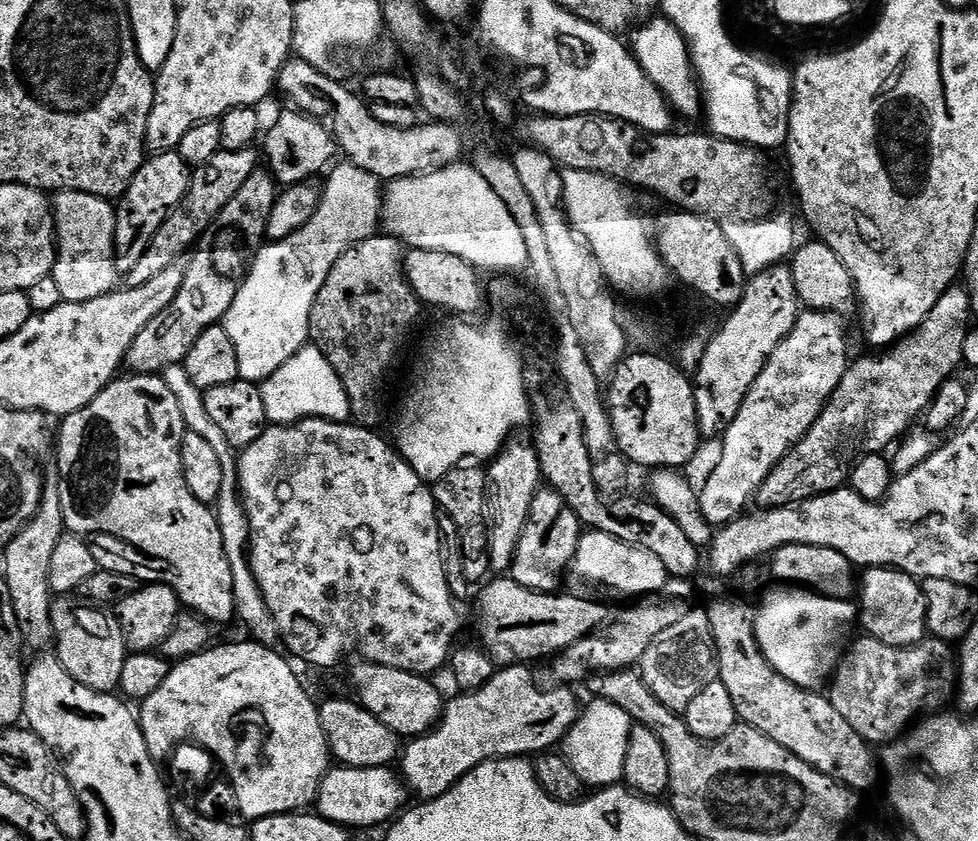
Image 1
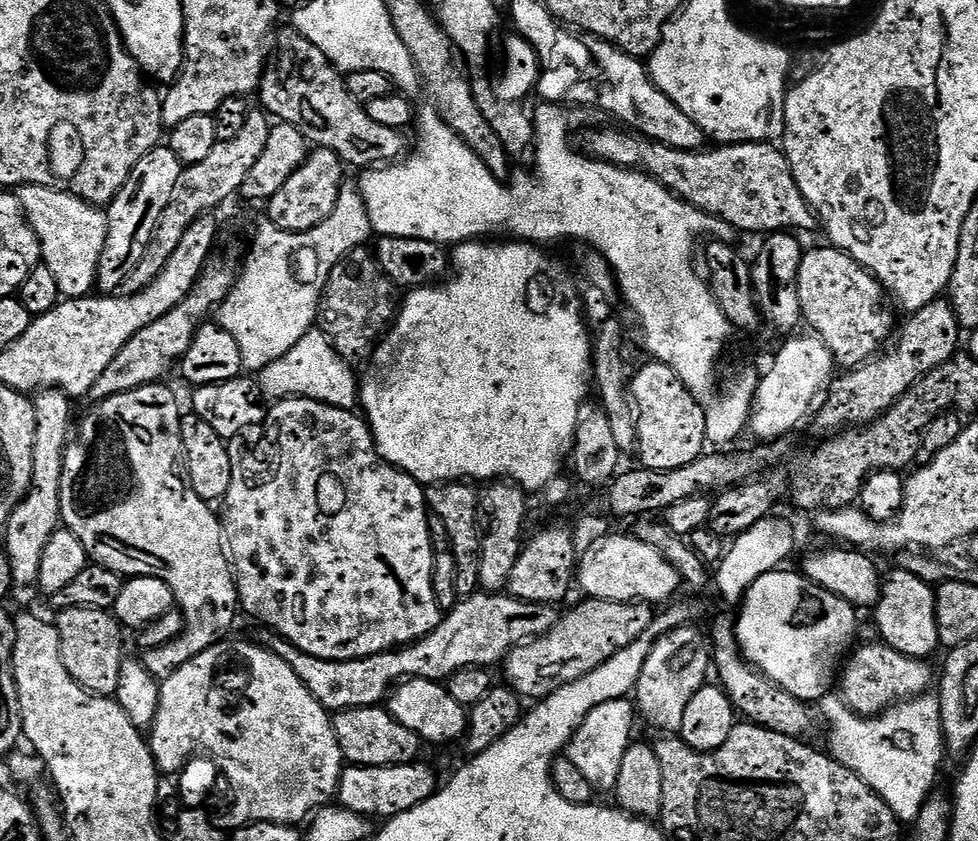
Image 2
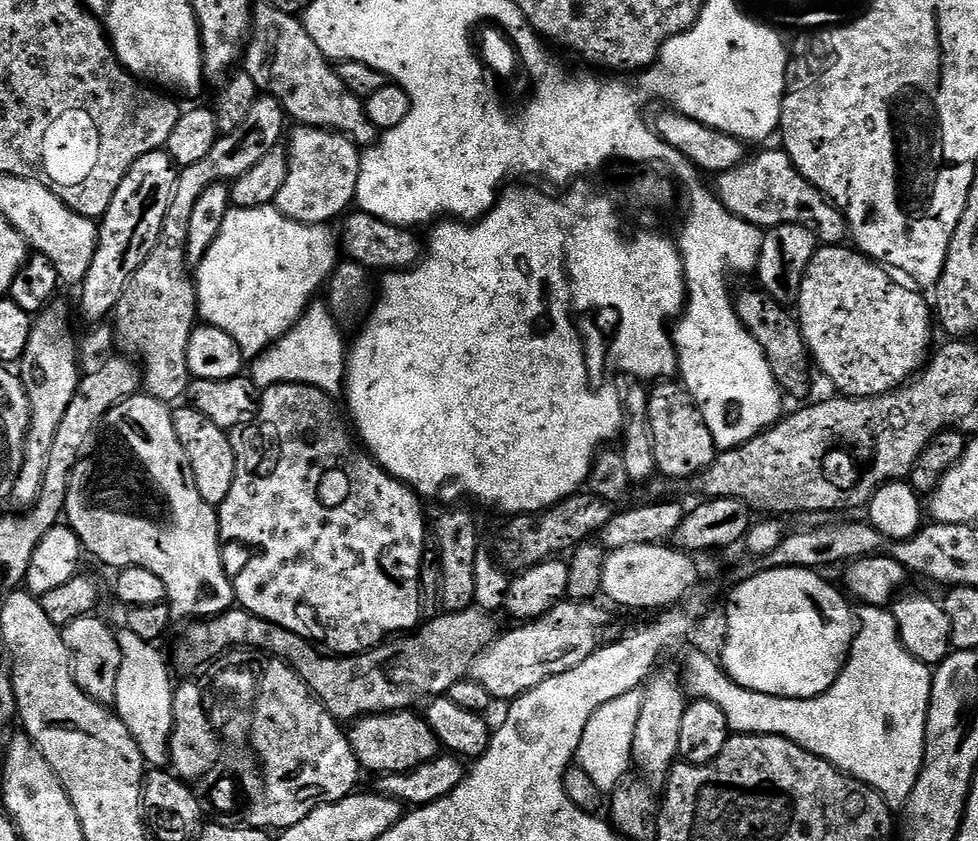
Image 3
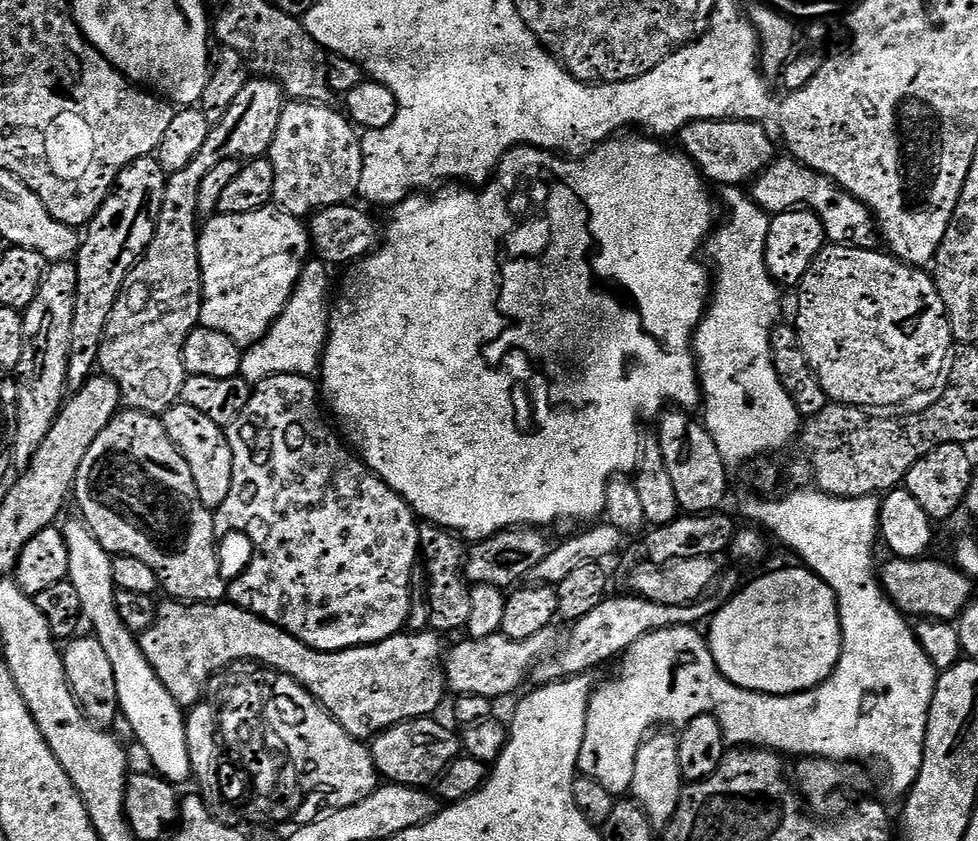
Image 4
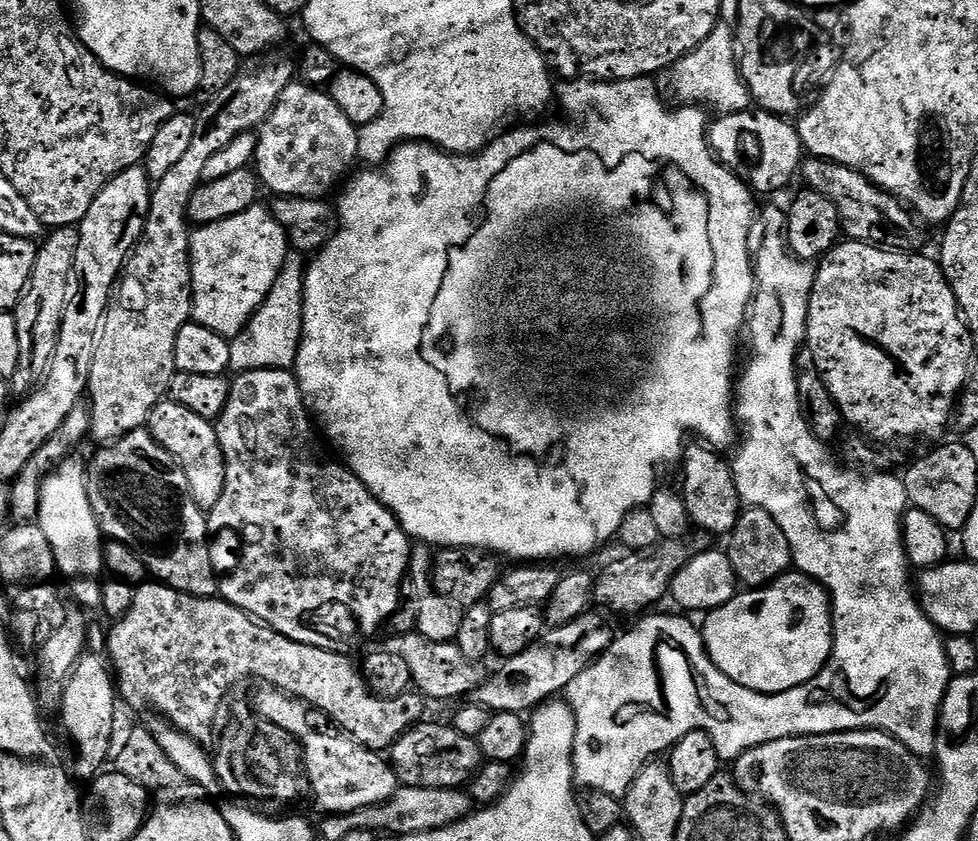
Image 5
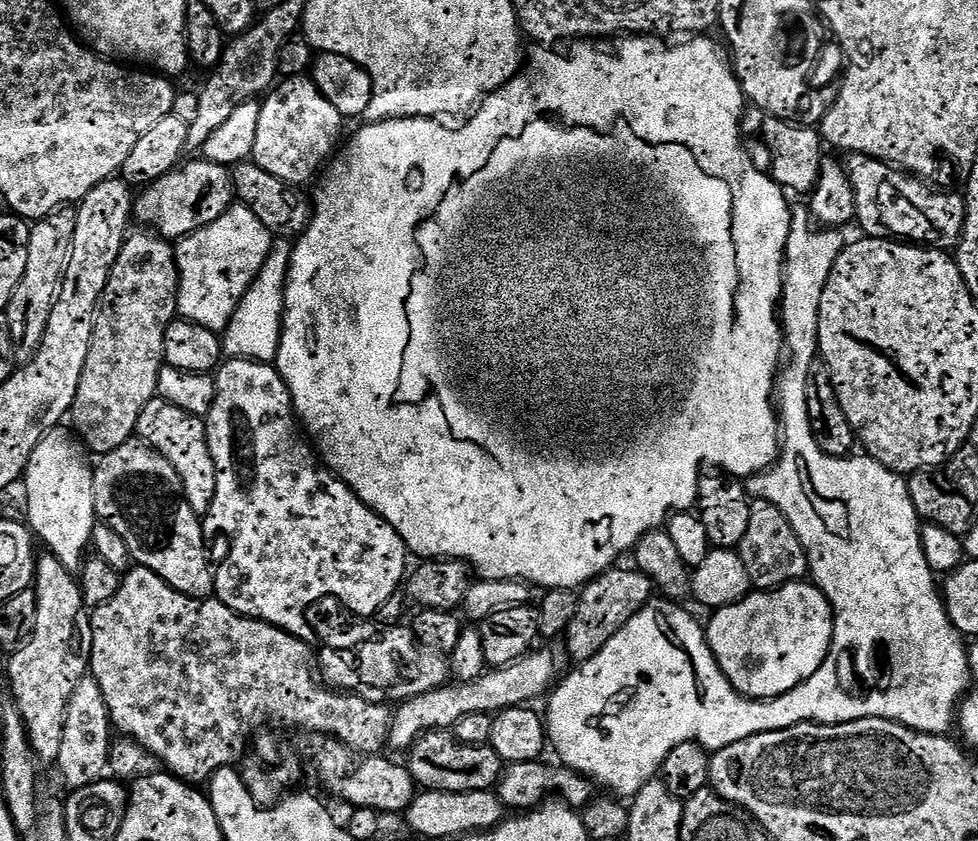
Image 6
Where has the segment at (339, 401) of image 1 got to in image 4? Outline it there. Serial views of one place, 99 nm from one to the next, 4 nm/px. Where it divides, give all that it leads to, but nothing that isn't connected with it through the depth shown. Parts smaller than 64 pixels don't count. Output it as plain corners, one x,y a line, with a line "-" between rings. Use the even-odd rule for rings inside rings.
319,258
309,259
308,263
304,265
300,281
296,283
296,289
292,292
292,297
288,299
288,304
282,310
282,314
273,322
268,333
242,355
240,375
249,384
256,386
261,380
282,374
311,377
319,369
320,362
324,359
324,347
328,341
328,317
330,315
328,271
330,271
329,265

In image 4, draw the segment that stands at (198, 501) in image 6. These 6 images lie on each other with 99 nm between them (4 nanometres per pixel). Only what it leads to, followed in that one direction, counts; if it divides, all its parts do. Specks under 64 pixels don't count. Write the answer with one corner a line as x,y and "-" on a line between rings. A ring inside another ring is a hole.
177,402
163,413
164,429
176,444
176,448
184,457
194,474
194,482
198,486
200,500
210,509
218,509
226,496
230,494
232,475
234,474
234,454
228,441
228,432
218,427
202,410
194,410
194,406

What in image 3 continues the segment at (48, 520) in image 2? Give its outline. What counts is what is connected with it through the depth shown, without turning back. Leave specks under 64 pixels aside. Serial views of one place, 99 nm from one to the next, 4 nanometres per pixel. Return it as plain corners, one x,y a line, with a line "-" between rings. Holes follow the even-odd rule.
57,302
49,303
48,307
45,308
43,312
39,313
35,319
33,319
32,329
30,330
30,342
24,351
23,360
21,360
18,365
18,375
24,384
24,389
28,395
28,401
30,402
30,422
28,423
28,433
26,434
26,442
24,443
24,461
22,462
22,470
14,482
14,490
12,491
10,497
11,503
16,503
18,506
17,509
20,510
27,510
31,508
33,502
38,498
38,494
42,490
42,478
46,478
46,462
50,462
50,450
54,446
54,434
58,434
58,426
62,426
62,417
66,415
66,410
70,406
70,398
74,398
74,394
78,390
78,386
80,385
80,377
82,375
82,369
76,365
76,348
78,352
78,346
77,343
75,346
75,344
72,342
71,334
68,333
68,308
64,304
56,303

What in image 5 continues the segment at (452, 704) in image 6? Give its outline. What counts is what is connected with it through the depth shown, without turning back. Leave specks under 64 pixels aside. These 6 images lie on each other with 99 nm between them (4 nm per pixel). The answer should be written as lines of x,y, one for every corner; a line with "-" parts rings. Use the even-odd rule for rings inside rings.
590,610
574,622
566,622
561,628
548,628
522,654
509,656
497,676
489,675
483,684
476,687
475,703
494,712
531,713
541,704
551,701
559,694
567,693
570,682
582,674
603,654
614,639
614,631
608,625
609,617
599,611

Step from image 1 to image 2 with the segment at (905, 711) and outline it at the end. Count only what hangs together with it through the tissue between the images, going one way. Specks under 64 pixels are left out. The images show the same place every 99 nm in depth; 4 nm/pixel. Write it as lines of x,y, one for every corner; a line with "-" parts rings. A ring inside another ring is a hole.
875,643
864,644
860,649
857,647
847,657
838,680
839,695
859,716
878,716
894,704
925,695
931,689
928,687
934,684
934,672
932,676
928,660
915,660
894,650
889,644

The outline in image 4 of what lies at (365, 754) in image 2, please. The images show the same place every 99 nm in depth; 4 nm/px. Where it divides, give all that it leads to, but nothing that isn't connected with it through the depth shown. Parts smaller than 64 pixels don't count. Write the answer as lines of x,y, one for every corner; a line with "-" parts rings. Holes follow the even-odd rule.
436,718
403,720
375,737
371,741
370,751
376,770
385,781
427,789
435,785
444,771
461,755
462,740
457,733
455,736
450,729
443,728

